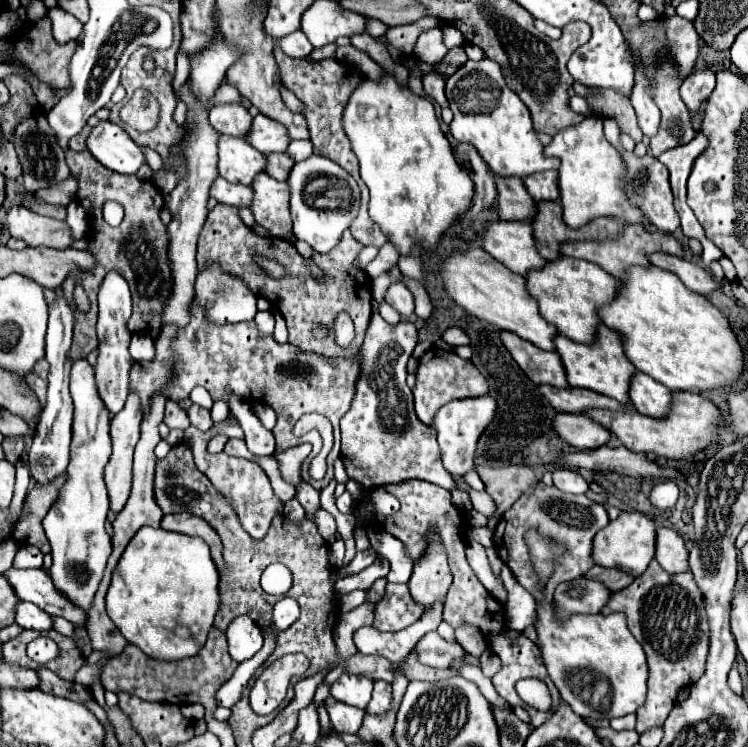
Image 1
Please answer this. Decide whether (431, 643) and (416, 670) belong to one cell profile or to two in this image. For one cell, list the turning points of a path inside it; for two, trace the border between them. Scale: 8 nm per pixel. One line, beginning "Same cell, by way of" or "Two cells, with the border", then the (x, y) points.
Two cells, with the border (416, 648), (418, 653), (418, 660), (423, 665), (428, 665), (439, 669), (452, 668)

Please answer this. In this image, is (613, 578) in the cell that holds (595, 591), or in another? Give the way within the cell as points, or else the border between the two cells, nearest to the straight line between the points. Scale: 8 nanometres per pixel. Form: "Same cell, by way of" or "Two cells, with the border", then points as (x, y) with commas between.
Two cells, with the border (585, 576), (589, 579), (596, 579), (597, 581), (604, 583), (612, 591), (612, 593)

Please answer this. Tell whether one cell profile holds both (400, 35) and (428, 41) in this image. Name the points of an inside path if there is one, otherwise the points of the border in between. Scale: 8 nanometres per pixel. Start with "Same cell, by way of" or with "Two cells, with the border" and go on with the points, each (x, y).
Two cells, with the border (414, 54), (414, 48), (417, 39), (419, 38), (419, 35), (421, 35), (421, 33), (425, 31), (429, 31), (429, 29), (440, 27)

